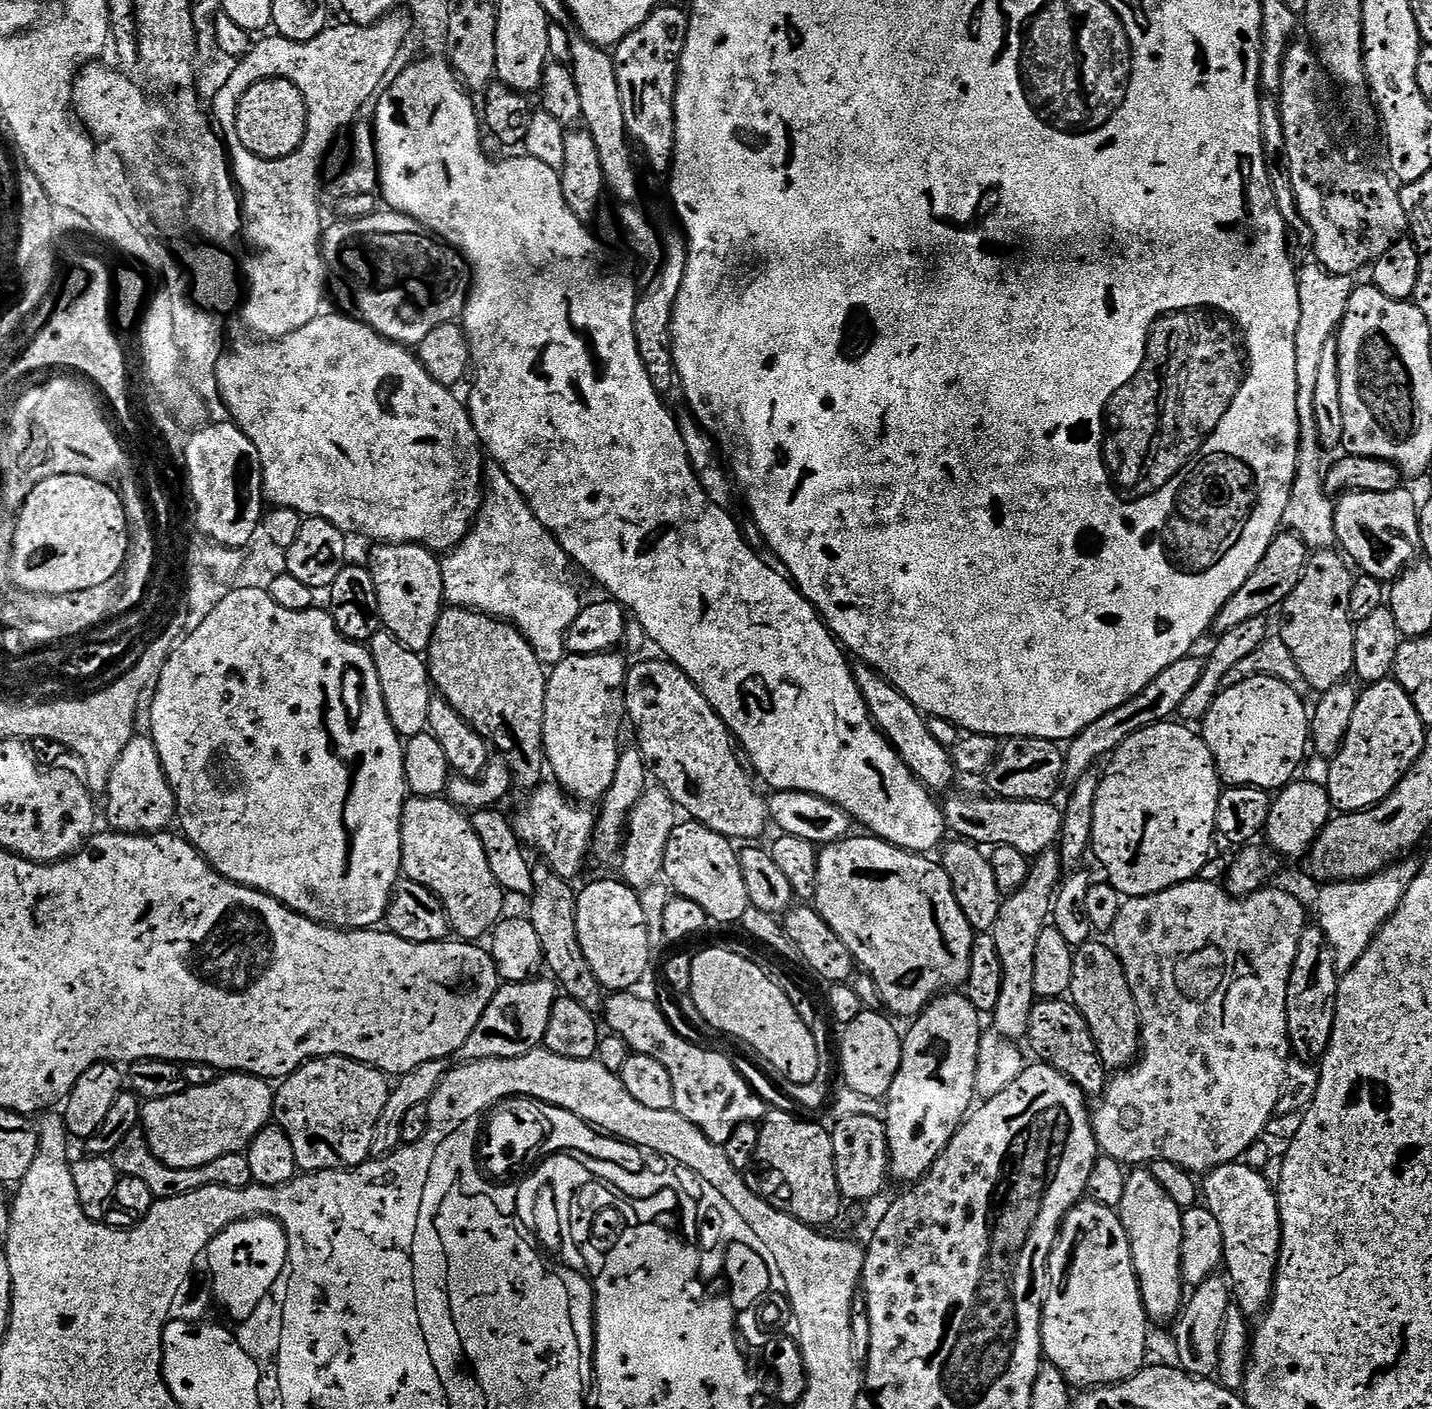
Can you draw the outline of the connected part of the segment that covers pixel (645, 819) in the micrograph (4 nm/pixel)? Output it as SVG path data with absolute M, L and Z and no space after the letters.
M659 786L649 787L645 791L644 797L634 806L632 816L628 819L628 831L624 837L624 846L618 856L621 872L619 875L629 888L641 890L661 879L664 870L666 842L670 842L670 834L675 830L677 823L678 809L672 803L668 793Z

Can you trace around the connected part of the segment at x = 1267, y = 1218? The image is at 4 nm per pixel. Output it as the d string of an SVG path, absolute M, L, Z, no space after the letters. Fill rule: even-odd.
M1233 1162L1218 1166L1213 1172L1207 1173L1202 1180L1202 1200L1203 1203L1212 1211L1214 1218L1218 1218L1218 1226L1222 1226L1222 1242L1224 1243L1223 1267L1228 1267L1226 1271L1227 1279L1230 1281L1234 1304L1244 1312L1248 1318L1259 1317L1272 1302L1272 1288L1276 1285L1276 1268L1280 1264L1280 1243L1282 1242L1282 1222L1280 1221L1280 1207L1276 1201L1276 1194L1271 1184L1266 1182L1261 1169L1251 1168L1250 1165L1243 1162Z

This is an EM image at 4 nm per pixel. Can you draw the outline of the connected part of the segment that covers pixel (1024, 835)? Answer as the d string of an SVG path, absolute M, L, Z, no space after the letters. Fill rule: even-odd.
M983 795L973 800L968 796L952 796L948 801L943 801L944 823L951 831L952 828L956 831L957 837L977 846L1013 847L1029 858L1057 847L1064 825L1064 813L1059 807L1055 808L1055 803L1046 800L1001 800Z

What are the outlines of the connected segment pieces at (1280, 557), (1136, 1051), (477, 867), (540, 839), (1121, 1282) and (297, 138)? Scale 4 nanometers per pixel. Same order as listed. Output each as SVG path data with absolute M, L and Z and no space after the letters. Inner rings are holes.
M1281 531L1270 542L1254 574L1250 574L1250 578L1242 582L1242 587L1234 590L1234 594L1222 606L1222 610L1218 610L1214 621L1215 631L1221 634L1234 629L1234 626L1239 626L1242 622L1249 622L1250 619L1267 617L1267 612L1275 613L1283 605L1284 599L1292 593L1294 586L1298 586L1304 568L1308 565L1309 555L1310 549L1301 536L1297 536L1295 532Z
M1091 938L1073 951L1074 974L1070 974L1068 996L1082 1018L1086 1018L1086 1026L1090 1026L1090 1034L1094 1034L1096 1049L1105 1069L1124 1070L1135 1065L1140 1054L1140 1015L1115 948L1104 944Z
M412 796L404 801L400 833L403 875L439 898L451 931L459 939L476 942L479 936L487 937L505 915L506 893L490 870L471 819L447 798Z
M555 782L541 783L540 787L535 789L529 796L532 797L529 798L528 805L517 816L514 816L517 835L529 849L531 847L537 848L544 855L541 856L543 863L549 864L563 880L575 881L575 876L583 870L584 859L587 858L588 852L590 856L590 849L594 844L597 813L593 809L592 812L588 809L591 807L570 798L568 793Z
M1088 1198L1071 1208L1067 1216L1064 1217L1063 1224L1060 1225L1060 1238L1056 1245L1052 1247L1052 1253L1048 1259L1048 1292L1044 1296L1044 1313L1042 1314L1042 1346L1047 1363L1052 1364L1067 1378L1069 1385L1076 1390L1091 1390L1093 1388L1103 1388L1109 1384L1121 1384L1124 1380L1129 1380L1135 1376L1141 1368L1145 1367L1144 1355L1148 1352L1148 1311L1144 1308L1144 1299L1140 1293L1140 1283L1134 1270L1132 1261L1132 1251L1130 1250L1130 1238L1120 1221L1120 1213L1115 1208L1107 1208ZM1068 1244L1076 1244L1072 1248L1072 1257L1068 1260Z
M264 79L255 83L240 99L236 112L236 133L251 153L263 160L281 160L300 148L308 129L305 95L289 79Z

